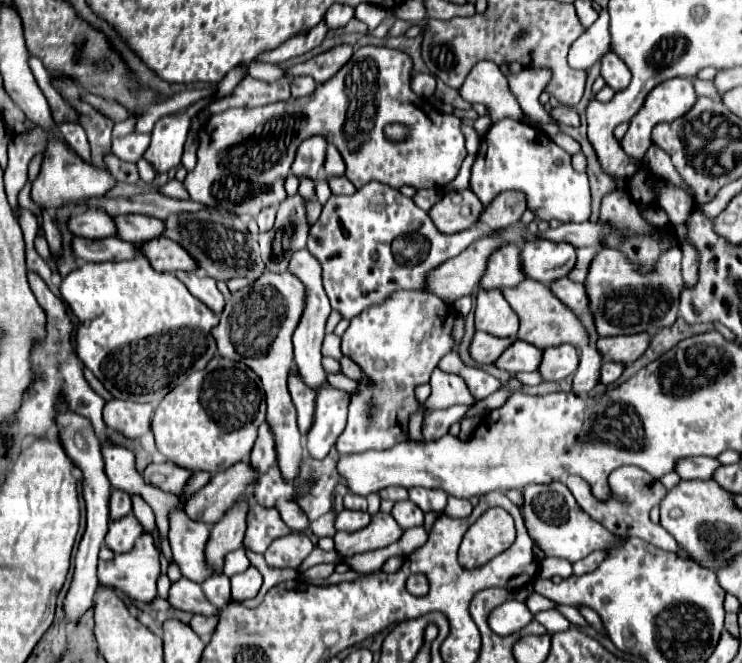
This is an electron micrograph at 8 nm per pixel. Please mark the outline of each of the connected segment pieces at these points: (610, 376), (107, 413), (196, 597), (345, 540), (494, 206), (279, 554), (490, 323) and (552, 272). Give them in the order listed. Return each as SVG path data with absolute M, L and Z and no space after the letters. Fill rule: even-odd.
M605 361L603 363L603 369L601 369L601 383L609 385L609 383L615 383L625 371L625 365L621 363L615 363L615 361Z
M111 399L105 403L103 419L107 427L123 433L125 437L141 437L153 417L153 407L147 403L133 403L133 401L121 401Z
M181 577L179 581L171 583L171 589L169 589L169 597L167 601L175 607L175 609L183 609L183 611L191 611L191 613L201 613L201 615L215 615L219 609L213 607L203 591L201 591L201 585L187 579L187 577Z
M377 511L375 515L371 515L371 523L367 527L355 533L337 531L333 539L335 539L335 551L343 559L347 559L355 553L365 553L365 551L387 547L399 541L401 535L403 535L403 529L397 525L393 515Z
M507 191L501 193L489 207L485 207L483 223L487 223L491 229L501 229L519 221L525 211L527 211L525 193Z
M293 531L285 537L279 537L275 539L269 549L265 551L265 559L271 567L277 567L277 569L285 569L285 567L291 567L295 569L297 565L301 565L301 561L313 551L313 543L311 539L307 537L307 533L299 533L299 531Z
M481 289L475 307L475 329L495 333L495 337L515 337L519 317L505 301L501 289Z
M531 239L523 247L523 269L531 273L531 279L553 283L567 277L577 261L577 249L571 243L555 243L549 239Z

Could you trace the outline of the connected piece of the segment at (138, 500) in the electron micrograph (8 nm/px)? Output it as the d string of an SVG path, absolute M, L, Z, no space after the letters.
M133 495L133 515L141 521L141 525L145 527L145 531L149 533L155 533L157 539L159 539L159 533L157 533L157 525L155 525L155 513L153 509L145 503L145 499L139 495Z

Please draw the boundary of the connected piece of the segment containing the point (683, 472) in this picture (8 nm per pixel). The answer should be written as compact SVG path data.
M689 457L687 461L679 461L677 473L681 475L681 479L711 479L719 465L721 463L711 457Z

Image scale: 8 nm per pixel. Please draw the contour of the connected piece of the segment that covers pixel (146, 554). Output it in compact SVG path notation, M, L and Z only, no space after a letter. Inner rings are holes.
M145 533L135 545L131 553L123 559L115 561L99 561L97 577L103 585L111 585L129 599L137 601L151 601L157 595L157 577L161 573L159 551L153 545L153 537Z

